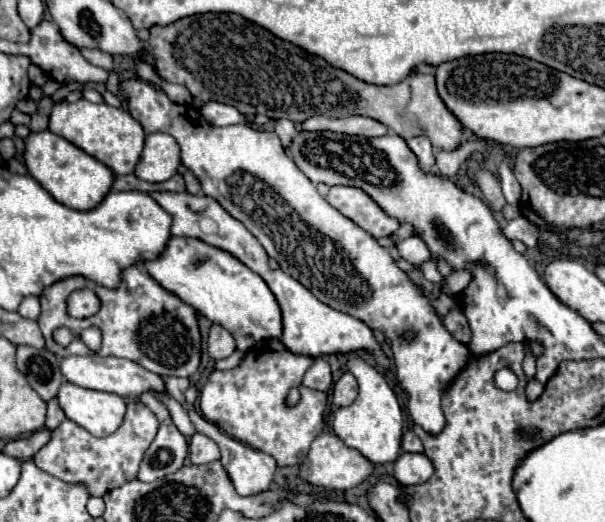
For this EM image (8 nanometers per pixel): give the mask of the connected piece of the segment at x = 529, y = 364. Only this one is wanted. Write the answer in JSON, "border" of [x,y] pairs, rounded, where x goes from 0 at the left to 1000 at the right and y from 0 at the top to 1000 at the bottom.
{"border":[[[866,649],[866,657],[869,657],[869,684],[863,692],[863,703],[866,703],[869,726],[883,726],[883,718],[886,718],[886,684],[876,672],[876,649]]]}

